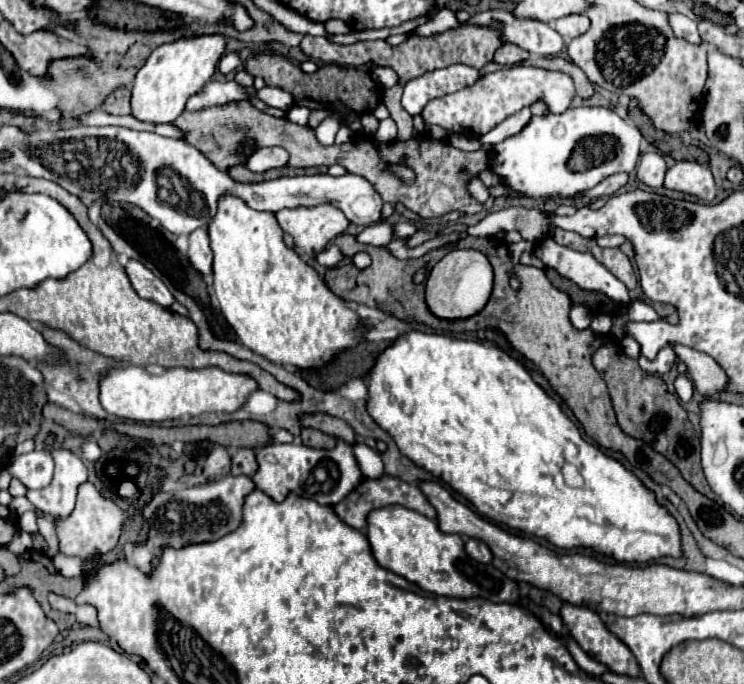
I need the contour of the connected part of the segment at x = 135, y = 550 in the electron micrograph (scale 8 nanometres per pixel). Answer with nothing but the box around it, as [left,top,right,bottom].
[125,544,153,576]

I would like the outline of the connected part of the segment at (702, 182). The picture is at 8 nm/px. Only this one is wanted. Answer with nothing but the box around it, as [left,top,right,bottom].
[663,160,717,202]

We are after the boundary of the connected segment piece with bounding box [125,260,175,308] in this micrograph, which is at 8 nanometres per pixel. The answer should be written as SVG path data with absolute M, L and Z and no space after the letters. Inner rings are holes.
M129 260L125 264L127 276L135 288L135 292L145 298L145 300L153 300L165 308L169 308L175 302L175 296L167 290L167 286L157 280L157 276L153 276L153 272L149 272L149 268L145 268L141 262L137 260Z

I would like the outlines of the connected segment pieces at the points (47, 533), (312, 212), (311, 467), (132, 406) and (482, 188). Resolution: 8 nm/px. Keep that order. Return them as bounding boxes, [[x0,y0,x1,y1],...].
[[37,516,57,556],[275,204,346,258],[251,442,363,506],[99,366,259,422],[467,178,489,204]]

